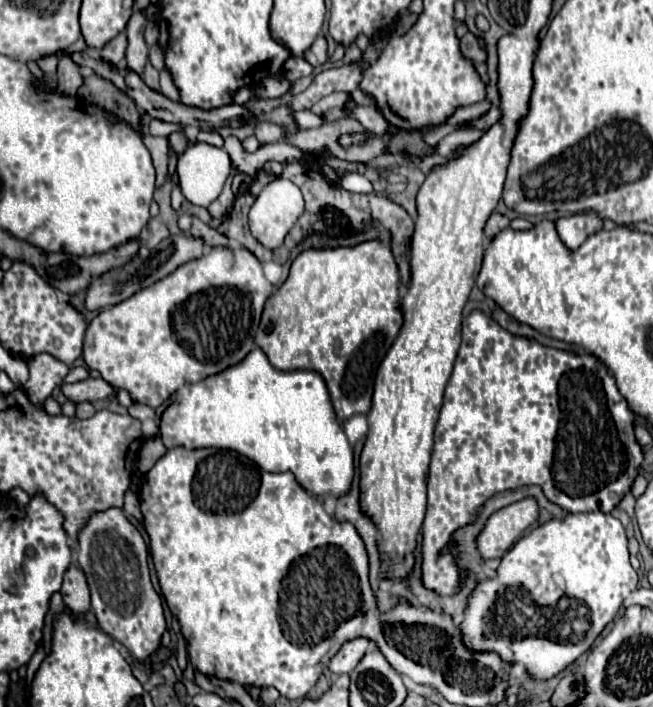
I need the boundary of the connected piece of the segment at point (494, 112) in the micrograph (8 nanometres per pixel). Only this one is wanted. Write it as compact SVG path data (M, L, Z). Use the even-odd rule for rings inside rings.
M493 102L491 103L492 107L490 108L490 110L484 113L481 118L473 120L468 126L469 129L482 130L489 128L490 125L495 124L501 118L502 112L500 110L500 107L493 106Z

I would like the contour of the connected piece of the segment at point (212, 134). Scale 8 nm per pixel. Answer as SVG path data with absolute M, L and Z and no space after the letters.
M201 128L201 130L197 132L197 140L199 140L199 142L213 144L213 146L217 146L217 148L223 146L223 138L221 138L221 134L215 132L215 130L203 130L203 128Z

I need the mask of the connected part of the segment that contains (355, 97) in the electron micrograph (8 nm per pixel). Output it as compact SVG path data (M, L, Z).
M359 88L349 96L347 104L345 104L345 112L349 118L357 120L365 130L381 136L387 140L387 120L383 118L383 114L377 110L375 102L371 100L371 96L363 94Z

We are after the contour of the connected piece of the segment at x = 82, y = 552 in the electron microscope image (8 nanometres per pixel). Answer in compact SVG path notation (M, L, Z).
M109 508L107 512L91 516L79 534L77 564L87 576L91 606L99 628L127 646L135 658L147 658L153 654L165 632L163 606L151 584L145 540L139 530L129 524L123 510Z

